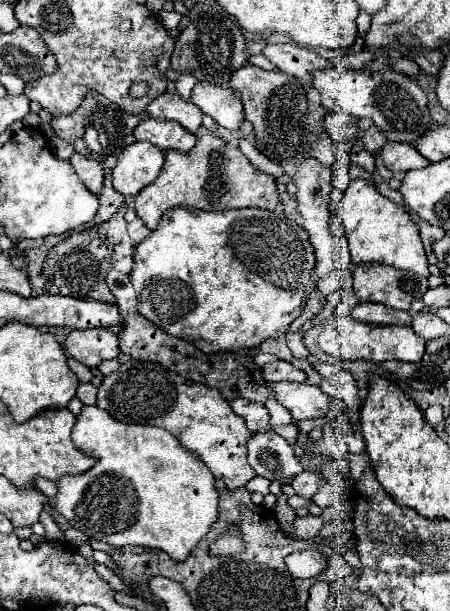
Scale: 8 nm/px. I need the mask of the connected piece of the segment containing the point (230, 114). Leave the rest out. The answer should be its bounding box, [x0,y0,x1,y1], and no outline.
[192,83,244,129]

